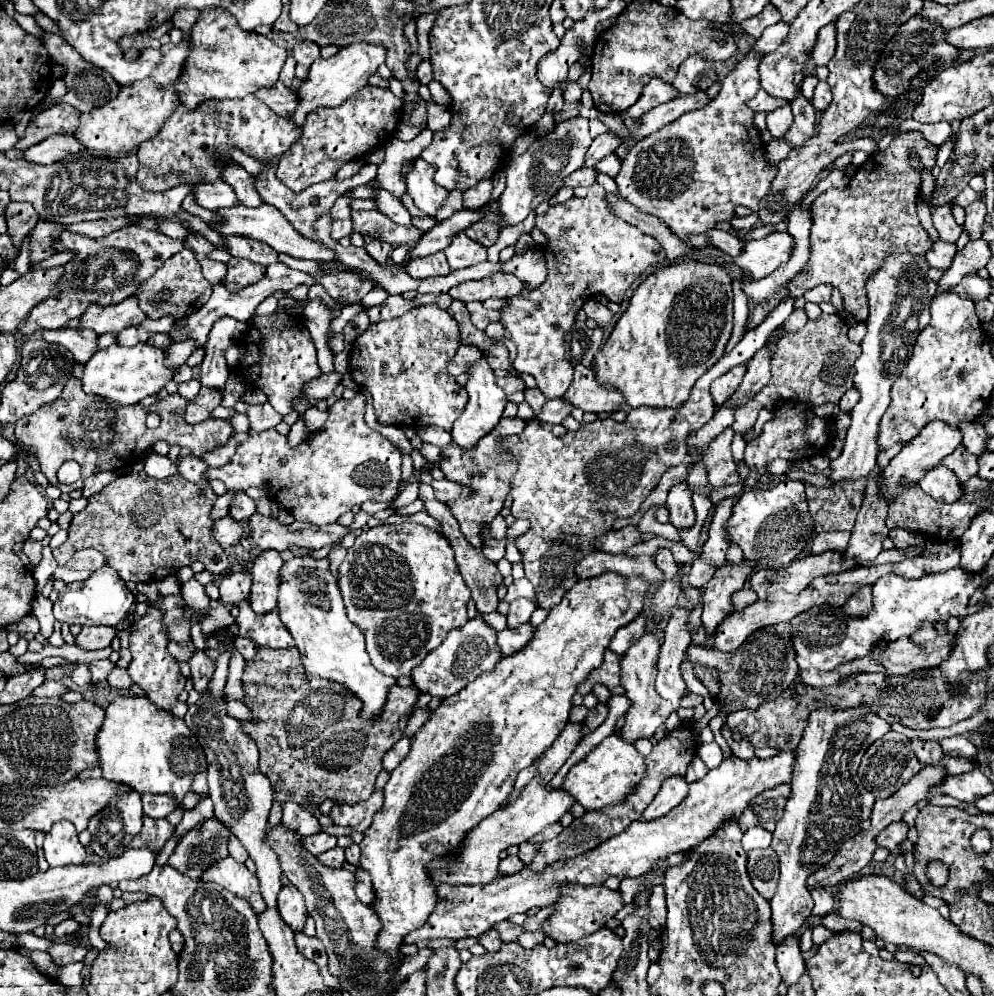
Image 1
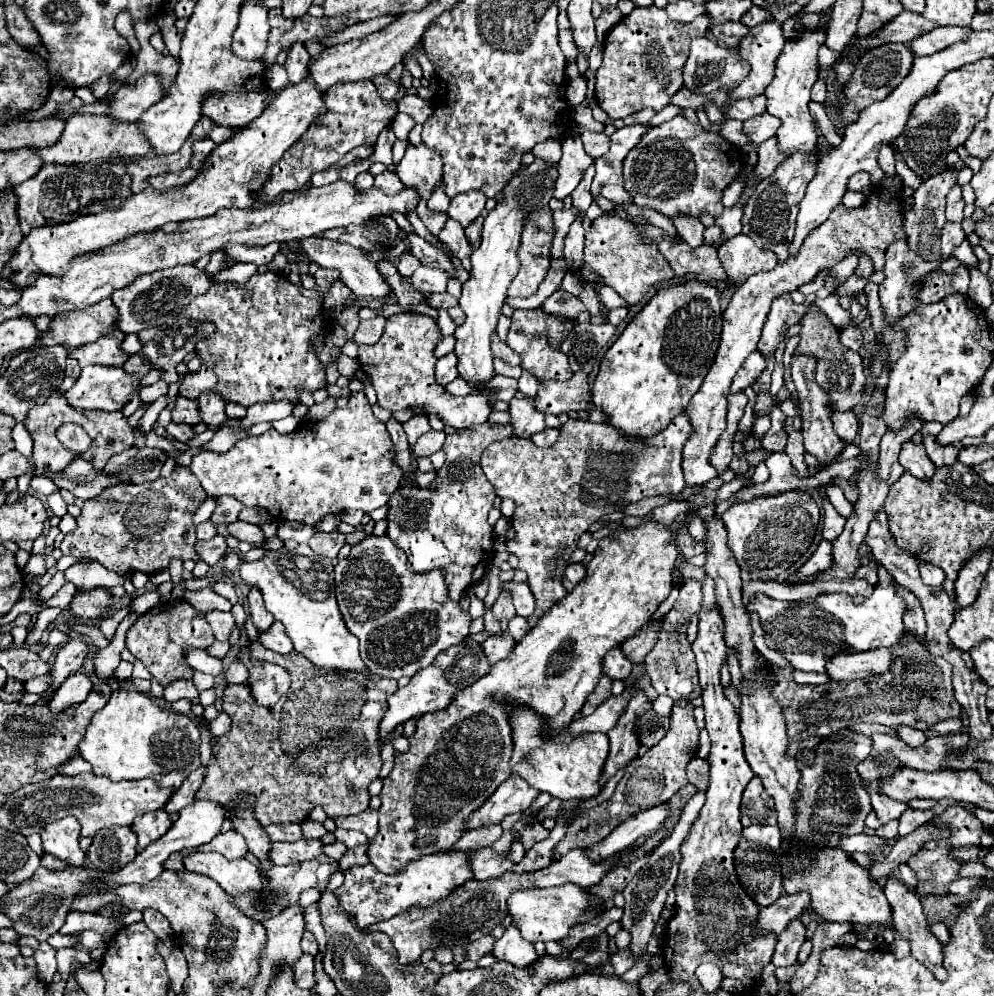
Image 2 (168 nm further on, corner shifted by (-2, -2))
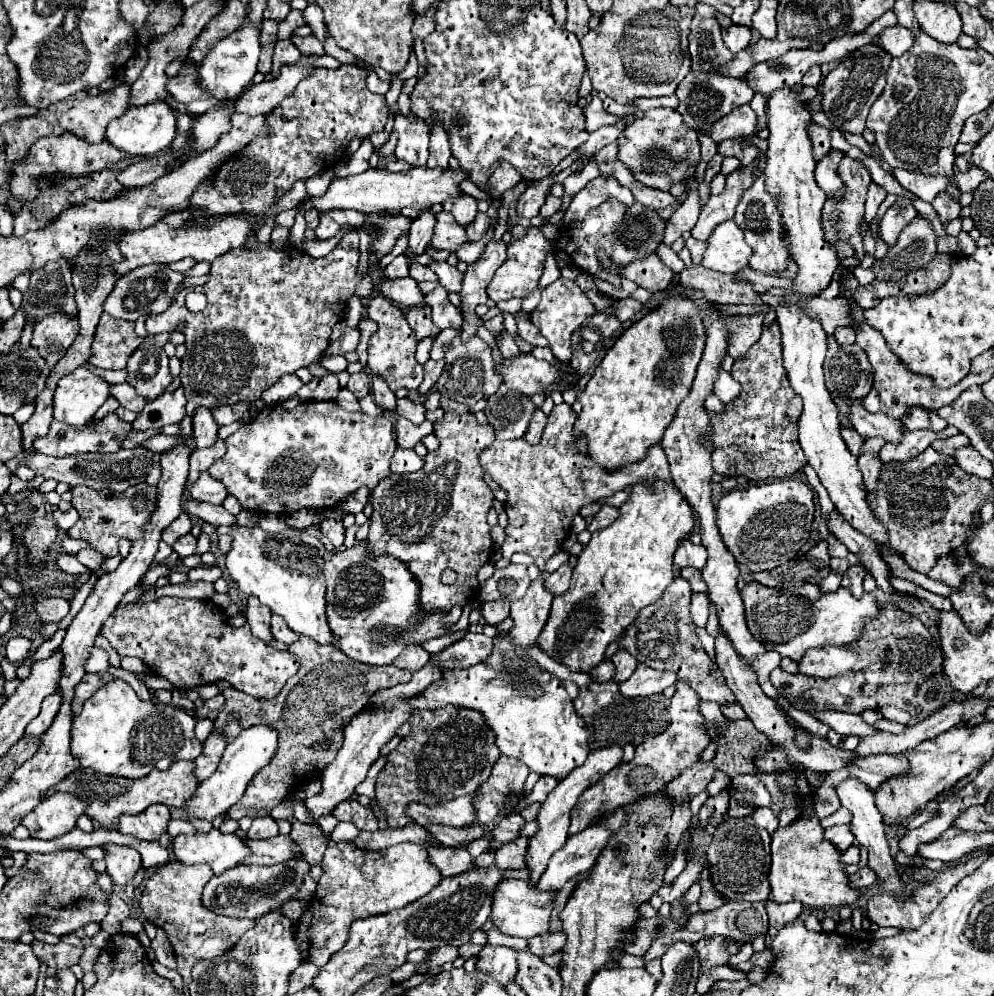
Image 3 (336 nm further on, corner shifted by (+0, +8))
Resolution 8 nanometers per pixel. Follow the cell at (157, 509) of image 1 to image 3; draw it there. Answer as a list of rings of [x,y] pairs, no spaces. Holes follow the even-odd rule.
[[[147,482],[129,486],[125,492],[111,492],[111,490],[93,490],[93,488],[75,488],[73,490],[73,508],[79,512],[79,520],[73,528],[67,530],[71,538],[87,542],[93,550],[101,552],[103,556],[117,556],[119,554],[119,540],[129,538],[139,540],[143,538],[143,526],[151,520],[151,514],[157,508],[157,488],[149,486]]]

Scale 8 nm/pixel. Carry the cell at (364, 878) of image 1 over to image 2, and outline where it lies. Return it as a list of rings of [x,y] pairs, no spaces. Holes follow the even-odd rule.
[[[439,852],[439,854],[429,854],[427,858],[409,862],[407,870],[401,870],[399,874],[391,874],[391,876],[379,874],[375,866],[365,864],[365,866],[351,866],[343,870],[343,876],[345,876],[343,886],[335,890],[335,896],[339,898],[339,906],[343,908],[343,912],[355,918],[355,926],[367,928],[375,922],[393,918],[395,914],[409,910],[411,906],[433,906],[439,898],[445,898],[447,894],[451,894],[451,890],[471,880],[473,872],[469,868],[469,854]]]

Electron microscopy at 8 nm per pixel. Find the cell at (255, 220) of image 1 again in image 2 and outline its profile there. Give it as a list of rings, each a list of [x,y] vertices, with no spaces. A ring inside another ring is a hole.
[[[311,236],[311,238],[303,238],[301,242],[301,248],[305,250],[305,254],[309,256],[309,260],[317,262],[321,268],[333,268],[333,270],[339,270],[341,274],[341,280],[343,284],[347,284],[347,288],[359,296],[359,298],[387,298],[391,296],[391,286],[385,282],[385,278],[379,274],[379,268],[377,268],[377,262],[373,262],[367,252],[359,250],[359,248],[353,248],[349,244],[339,244],[335,240],[325,240],[325,238],[317,238],[317,236]]]

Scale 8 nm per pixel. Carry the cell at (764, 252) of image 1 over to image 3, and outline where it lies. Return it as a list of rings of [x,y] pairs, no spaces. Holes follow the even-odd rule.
[[[727,220],[725,224],[719,224],[709,236],[709,246],[701,264],[717,272],[733,274],[749,266],[751,254],[753,250],[747,246],[741,228],[735,224],[735,220]]]

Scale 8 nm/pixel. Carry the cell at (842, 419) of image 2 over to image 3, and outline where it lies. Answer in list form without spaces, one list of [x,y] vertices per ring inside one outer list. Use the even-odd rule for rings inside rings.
[[[851,426],[841,428],[841,436],[843,436],[845,444],[849,446],[849,450],[851,450],[855,456],[859,456],[859,448],[861,448],[861,444],[863,444],[863,436],[859,436]]]

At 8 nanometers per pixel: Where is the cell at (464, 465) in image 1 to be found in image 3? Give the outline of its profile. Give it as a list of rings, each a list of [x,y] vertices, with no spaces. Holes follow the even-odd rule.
[[[445,414],[441,422],[435,424],[435,436],[439,438],[439,450],[429,452],[425,456],[425,466],[419,472],[413,474],[391,474],[371,494],[373,514],[371,514],[371,530],[367,534],[367,540],[371,542],[373,554],[385,554],[397,556],[403,560],[413,576],[421,580],[421,604],[425,608],[445,608],[449,610],[453,604],[465,604],[465,598],[473,594],[473,588],[469,588],[469,578],[477,576],[477,570],[489,560],[489,550],[493,548],[487,524],[487,512],[491,510],[493,492],[483,480],[481,464],[477,460],[477,452],[481,448],[493,444],[495,440],[495,428],[491,424],[479,424],[475,420],[475,414],[469,416],[457,416],[457,414]],[[443,570],[455,570],[459,574],[459,582],[445,586],[441,582]]]

